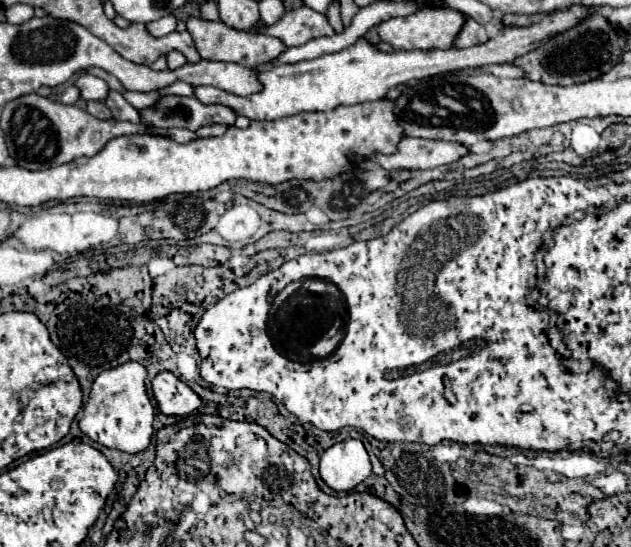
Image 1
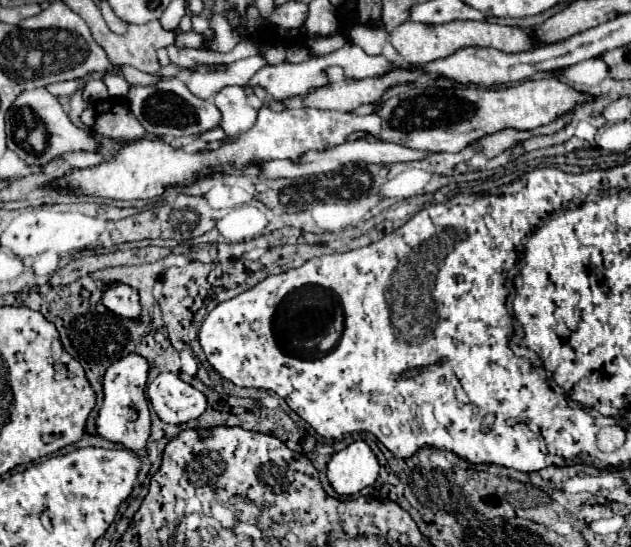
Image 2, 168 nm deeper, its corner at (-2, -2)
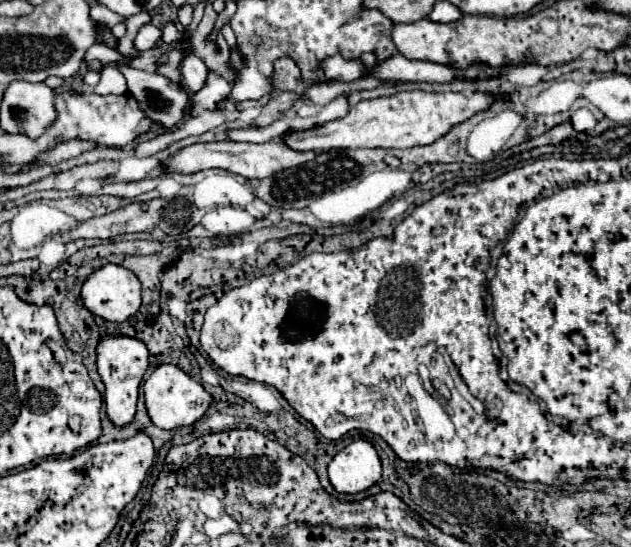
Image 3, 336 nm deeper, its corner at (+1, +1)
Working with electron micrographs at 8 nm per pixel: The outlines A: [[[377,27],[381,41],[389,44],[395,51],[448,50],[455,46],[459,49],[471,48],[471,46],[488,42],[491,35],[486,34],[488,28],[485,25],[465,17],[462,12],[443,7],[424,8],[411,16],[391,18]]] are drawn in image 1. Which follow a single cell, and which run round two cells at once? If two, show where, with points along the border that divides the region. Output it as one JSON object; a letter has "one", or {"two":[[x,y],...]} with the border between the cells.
{"A":{"two":[[466,17],[461,29],[457,33],[456,45]]}}

